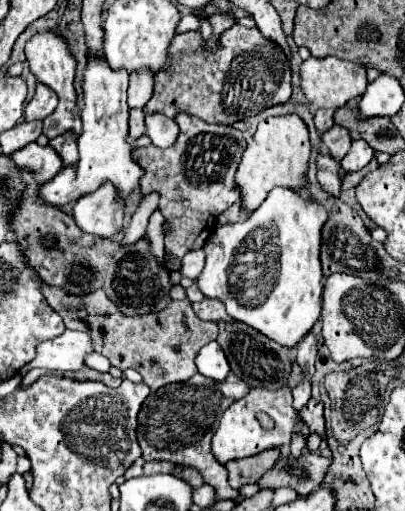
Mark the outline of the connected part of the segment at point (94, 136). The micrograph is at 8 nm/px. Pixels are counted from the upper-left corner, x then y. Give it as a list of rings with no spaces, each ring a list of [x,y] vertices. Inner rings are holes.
[[[89,56],[89,64],[83,76],[85,106],[81,110],[83,130],[79,136],[79,162],[77,168],[63,168],[41,190],[41,198],[53,206],[65,206],[77,202],[81,196],[95,192],[103,182],[111,182],[117,188],[121,200],[129,198],[145,174],[133,160],[133,146],[129,144],[129,106],[127,106],[127,70],[111,70],[103,58]]]

